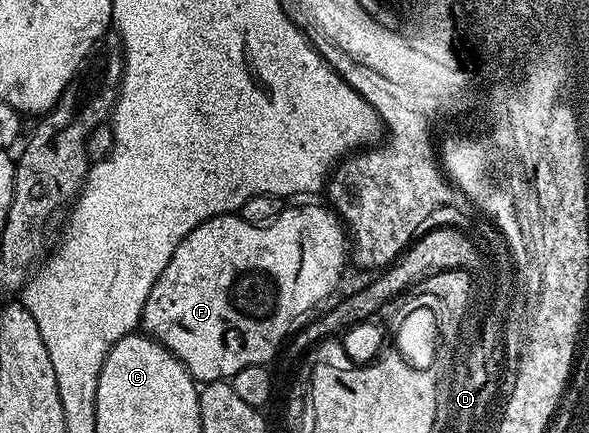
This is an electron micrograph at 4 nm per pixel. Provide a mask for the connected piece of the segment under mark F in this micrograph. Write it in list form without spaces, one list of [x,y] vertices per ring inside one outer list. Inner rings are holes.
[[[309,203],[306,207],[286,206],[269,223],[248,223],[246,219],[241,218],[240,214],[220,215],[214,219],[208,219],[195,227],[191,233],[183,237],[183,241],[177,244],[175,253],[169,259],[167,269],[155,281],[151,293],[147,297],[147,305],[143,305],[141,314],[140,330],[144,334],[150,335],[164,345],[180,363],[189,370],[198,384],[220,383],[229,381],[233,375],[239,373],[241,369],[248,366],[259,366],[261,364],[269,365],[277,355],[277,350],[282,350],[287,336],[290,334],[289,326],[296,321],[300,315],[308,316],[312,307],[320,308],[325,298],[337,287],[337,282],[341,279],[341,270],[347,263],[347,227],[340,215],[328,206],[316,207]]]

